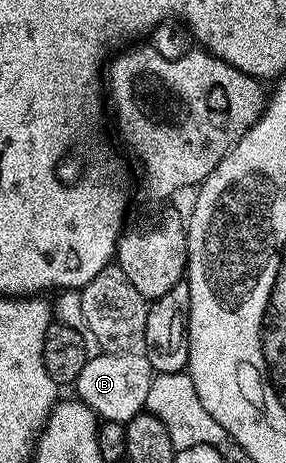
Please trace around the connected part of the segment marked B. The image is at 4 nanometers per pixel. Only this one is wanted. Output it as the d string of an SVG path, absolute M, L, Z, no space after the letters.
M140 351L98 353L91 356L74 383L77 400L90 407L104 421L127 424L145 410L147 392L154 374L149 360Z

